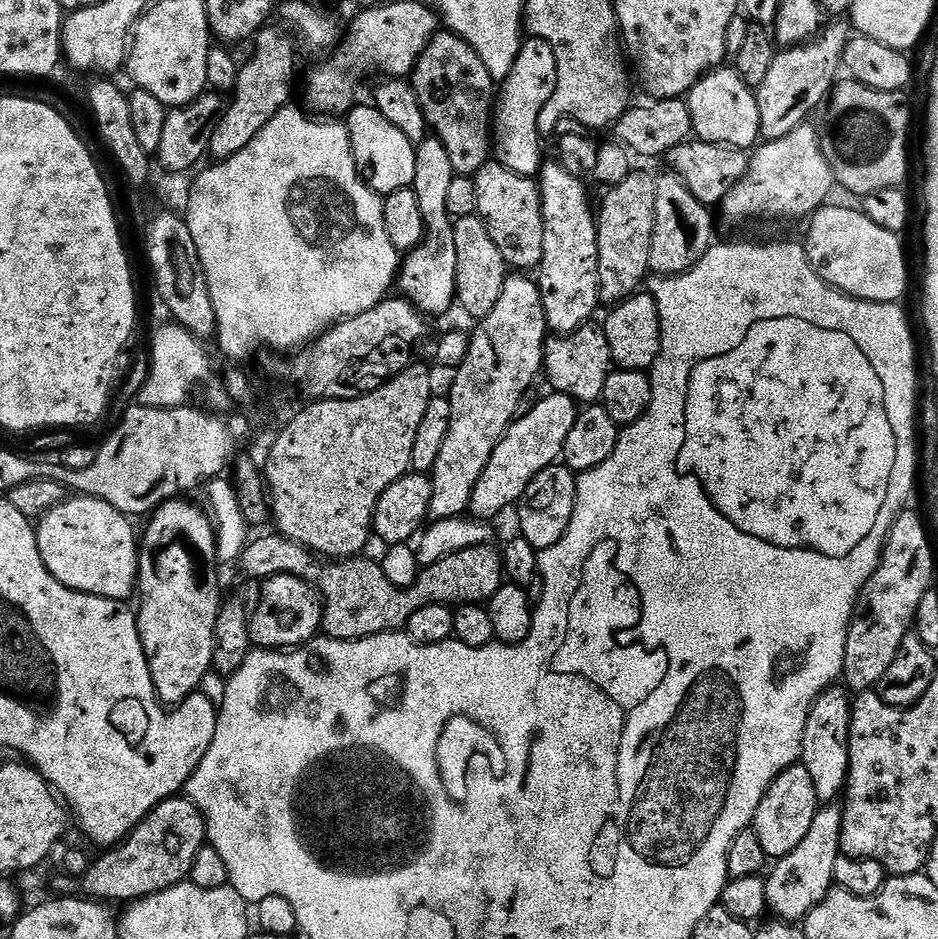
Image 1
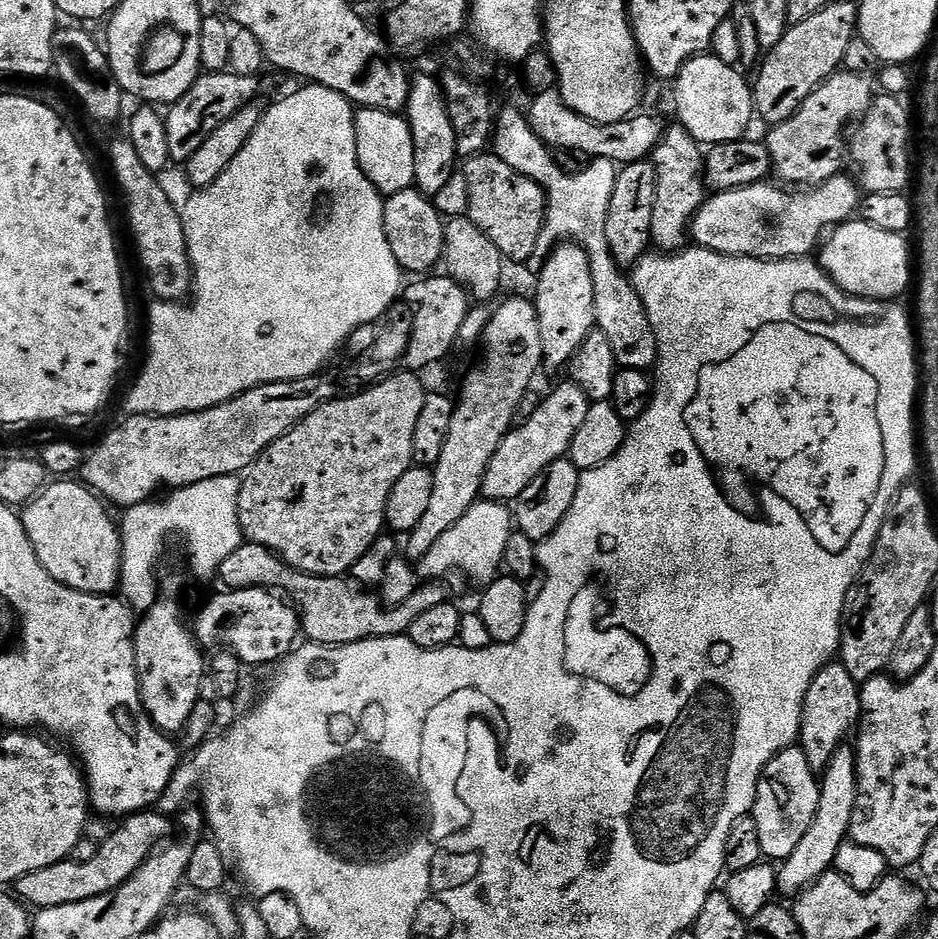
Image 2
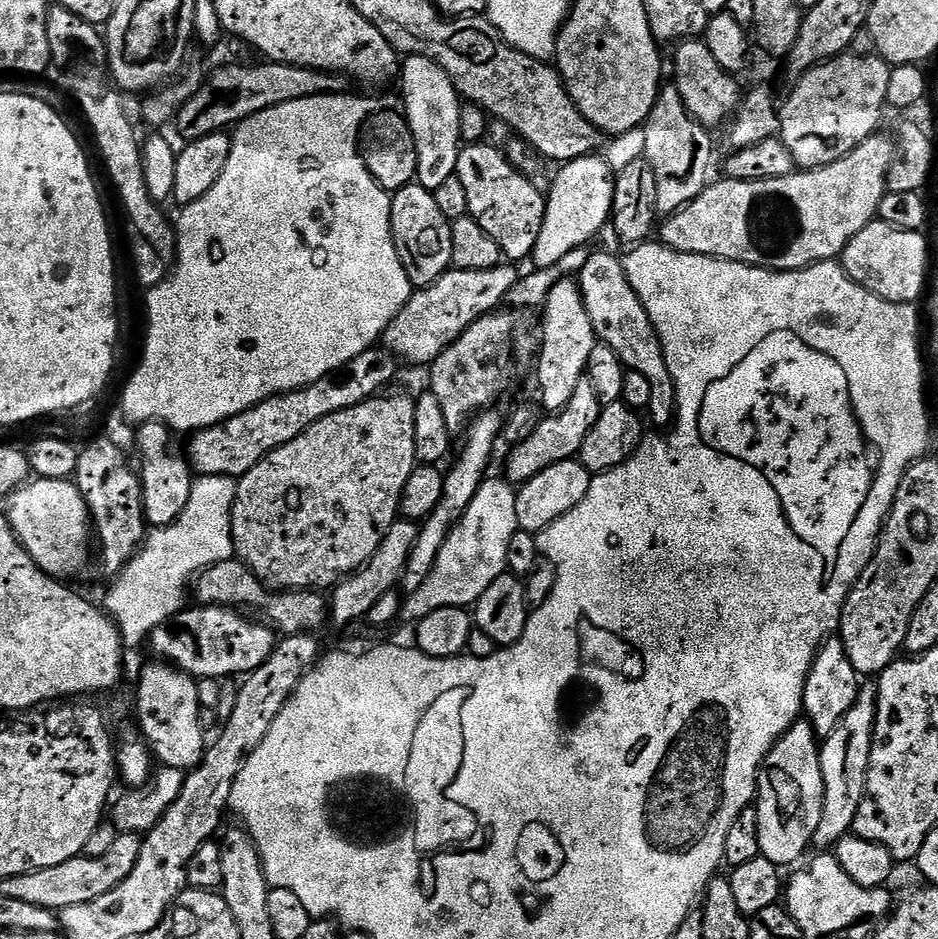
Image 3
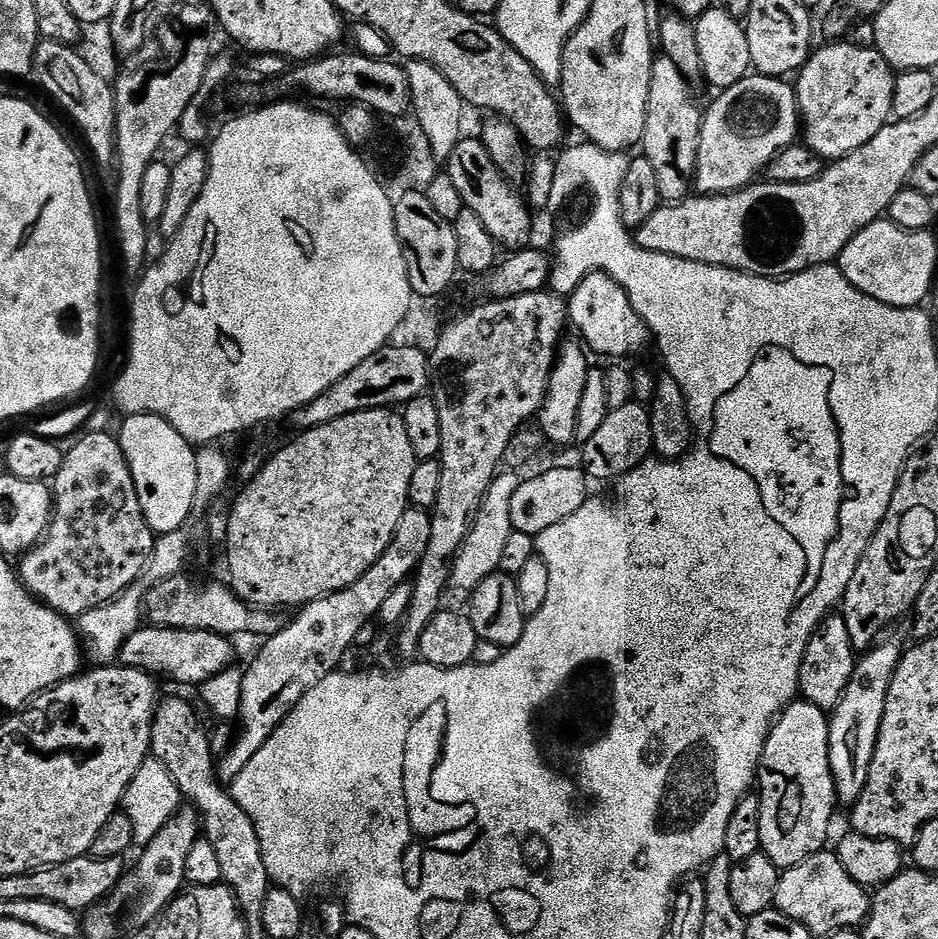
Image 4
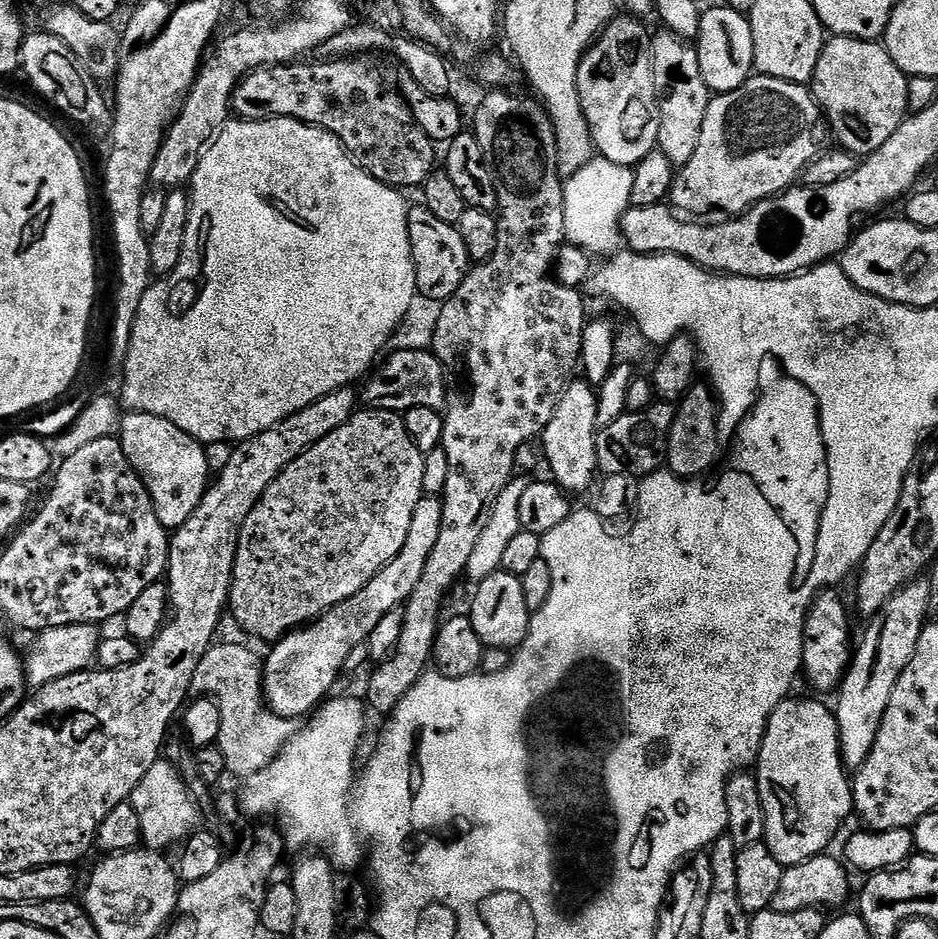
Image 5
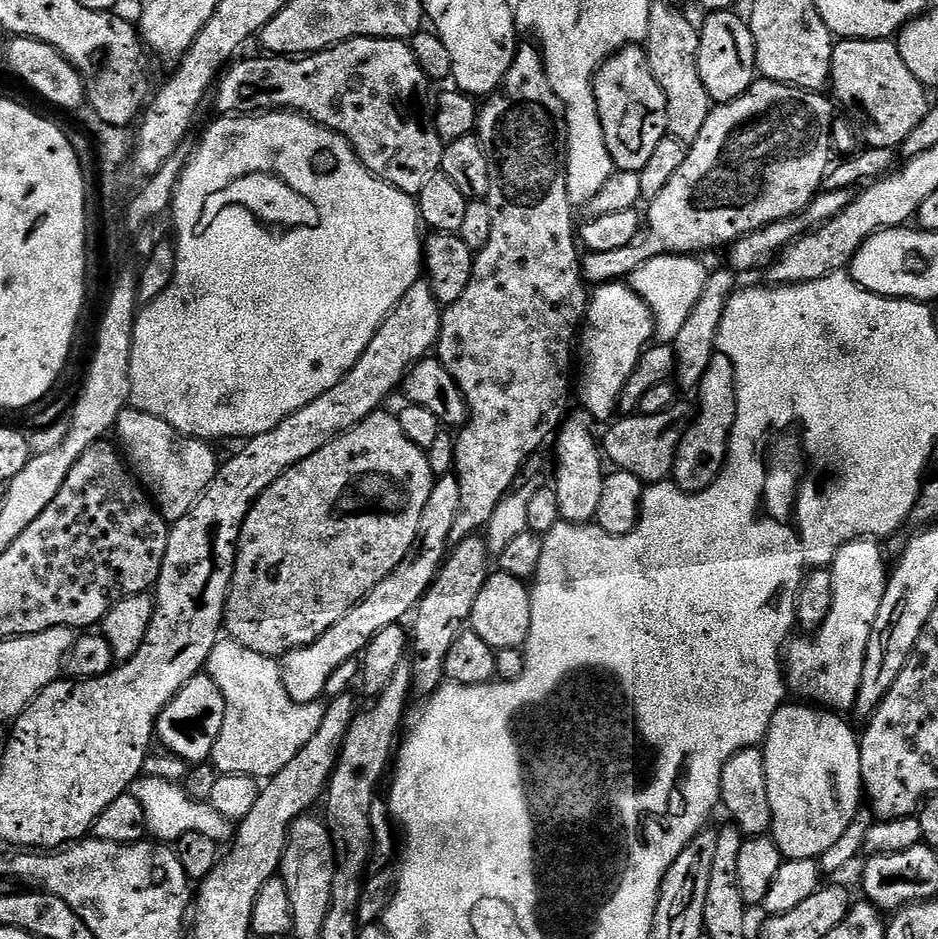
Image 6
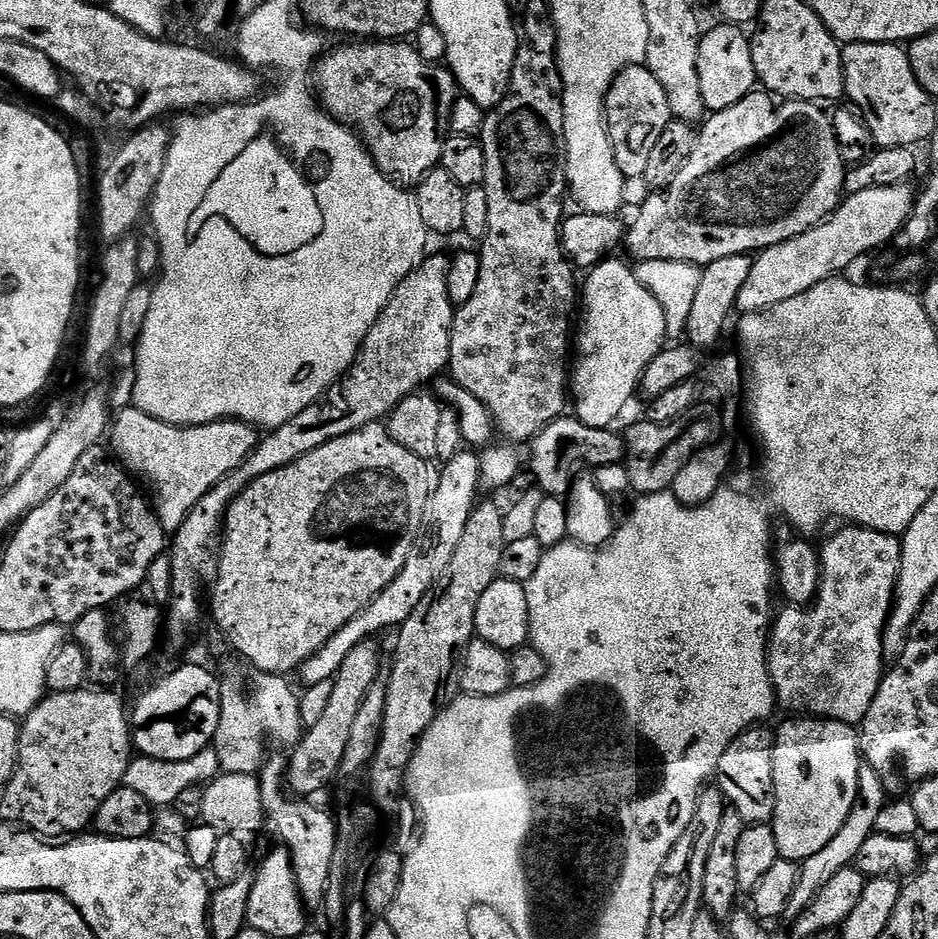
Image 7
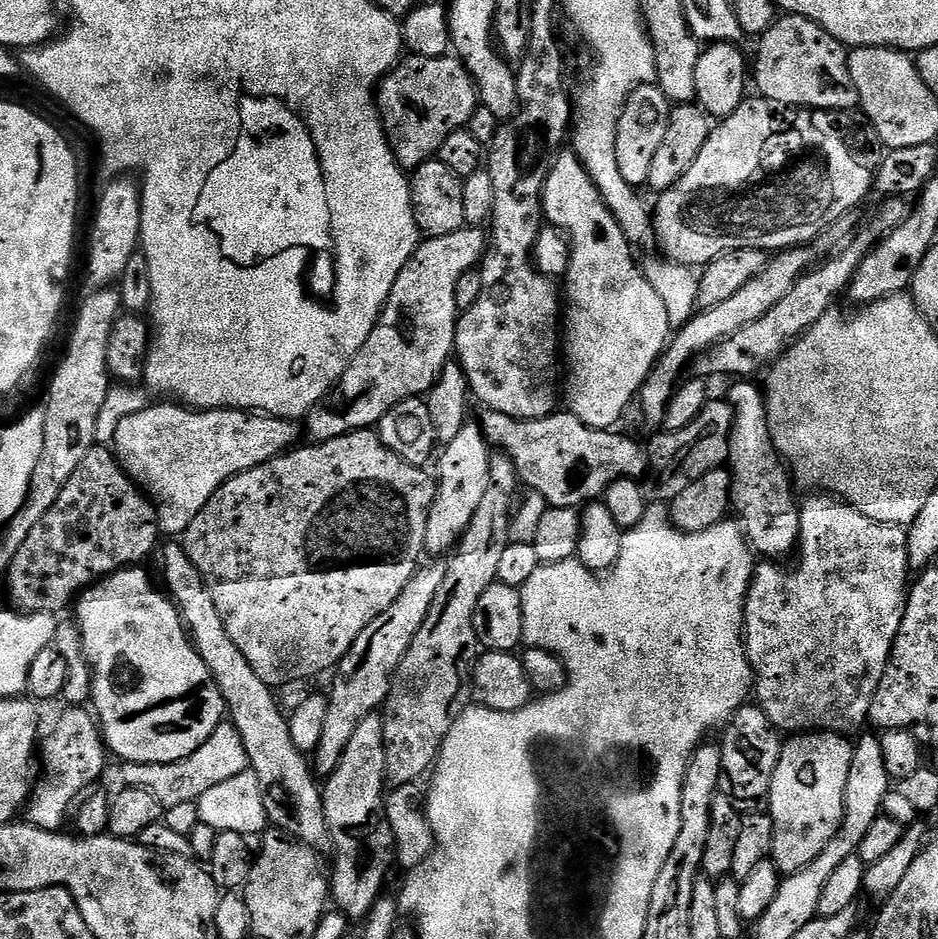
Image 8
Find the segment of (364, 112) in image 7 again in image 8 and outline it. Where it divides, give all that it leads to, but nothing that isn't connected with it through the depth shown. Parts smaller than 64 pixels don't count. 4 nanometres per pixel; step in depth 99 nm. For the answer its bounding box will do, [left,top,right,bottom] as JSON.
[375,54,478,170]

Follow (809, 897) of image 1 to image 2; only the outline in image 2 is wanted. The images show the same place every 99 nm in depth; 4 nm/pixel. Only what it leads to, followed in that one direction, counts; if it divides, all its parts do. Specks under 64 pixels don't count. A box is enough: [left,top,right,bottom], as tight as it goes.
[776,747,858,898]

